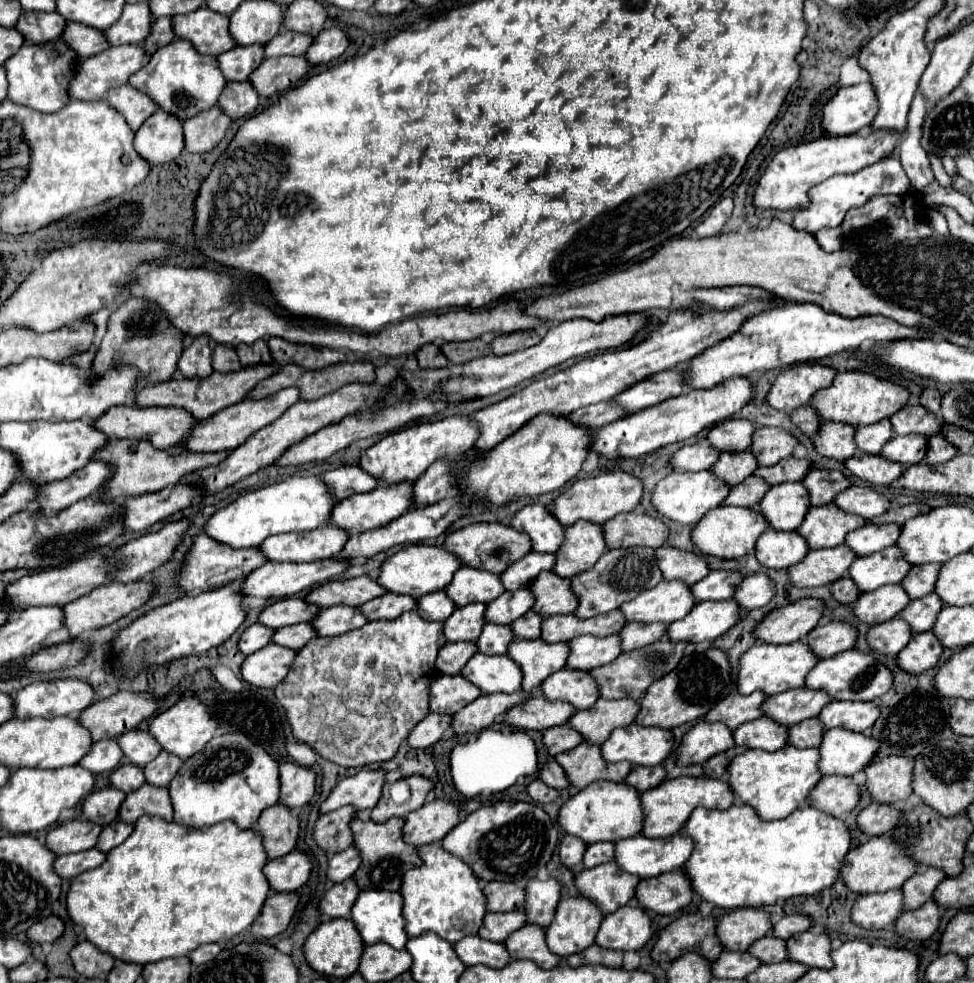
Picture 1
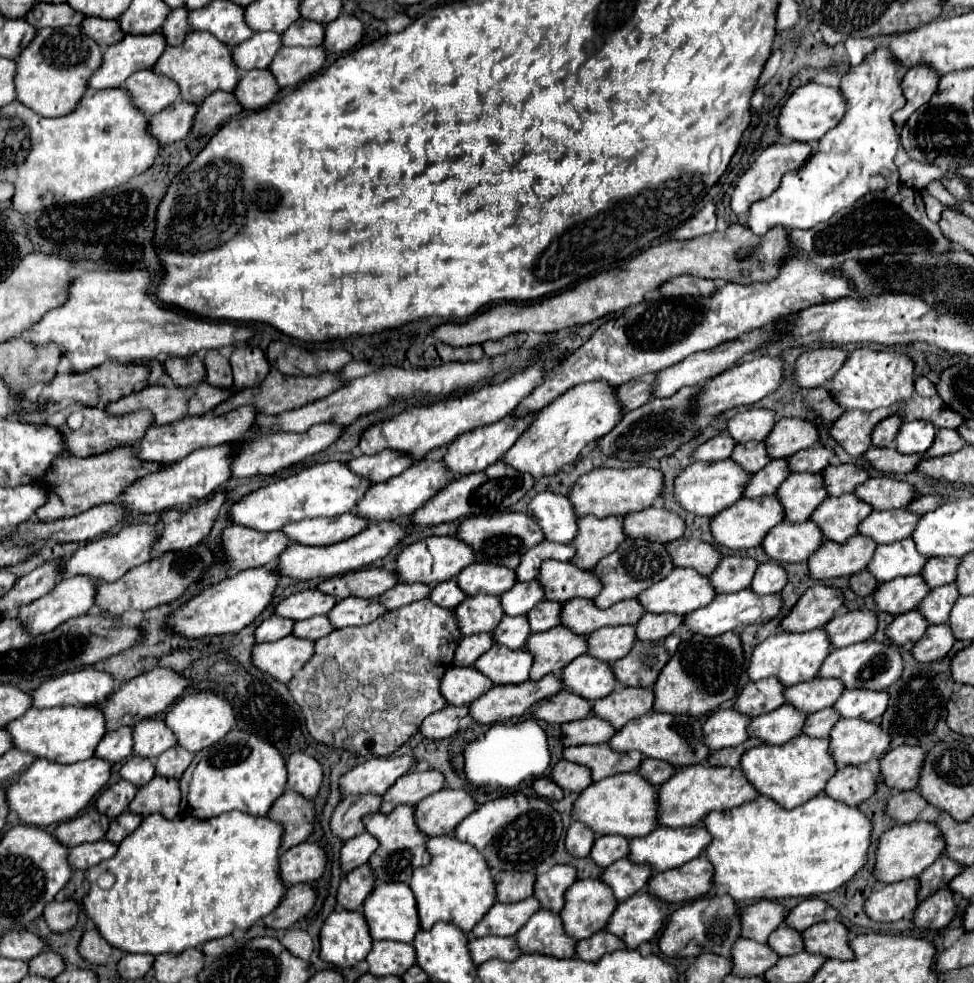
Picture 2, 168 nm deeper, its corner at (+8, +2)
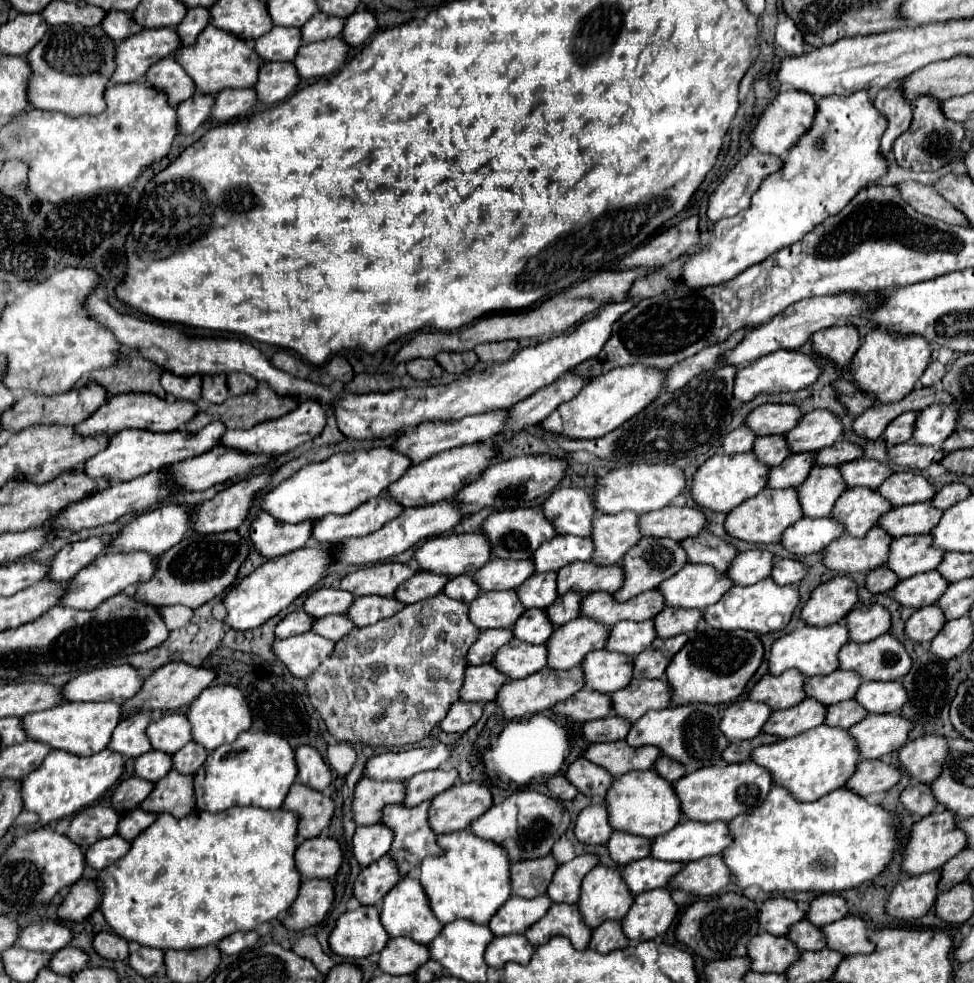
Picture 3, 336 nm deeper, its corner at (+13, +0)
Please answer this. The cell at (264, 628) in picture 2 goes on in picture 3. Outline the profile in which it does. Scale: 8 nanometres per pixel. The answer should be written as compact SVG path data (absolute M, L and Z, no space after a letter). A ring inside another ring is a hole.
M297 610L297 612L291 612L285 620L281 620L281 624L275 628L275 634L277 634L277 638L297 636L297 634L309 632L311 626L313 626L313 622L315 622L313 616L309 616L303 610Z

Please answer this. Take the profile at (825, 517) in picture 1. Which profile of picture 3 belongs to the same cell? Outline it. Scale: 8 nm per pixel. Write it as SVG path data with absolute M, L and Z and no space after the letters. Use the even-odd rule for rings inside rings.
M849 488L835 504L833 518L845 524L845 530L857 538L863 538L879 518L889 512L893 504L881 498L877 490L871 488Z

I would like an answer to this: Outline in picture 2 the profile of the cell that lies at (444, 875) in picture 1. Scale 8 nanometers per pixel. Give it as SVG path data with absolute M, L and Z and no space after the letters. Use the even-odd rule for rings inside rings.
M452 836L428 838L428 854L430 864L414 868L408 882L416 898L420 928L428 930L436 922L446 922L470 934L496 900L492 874L486 866L486 860L470 844L458 842Z

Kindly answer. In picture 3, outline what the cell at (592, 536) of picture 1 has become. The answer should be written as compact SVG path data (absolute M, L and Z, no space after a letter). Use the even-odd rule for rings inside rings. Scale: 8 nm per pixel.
M621 512L621 514L595 514L593 534L595 552L593 562L601 566L619 564L627 550L637 546L643 538L639 530L639 514Z

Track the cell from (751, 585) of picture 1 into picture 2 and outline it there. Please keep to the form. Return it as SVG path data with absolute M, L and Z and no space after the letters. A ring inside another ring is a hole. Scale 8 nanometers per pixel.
M774 560L770 562L764 562L764 564L758 564L756 572L754 572L754 580L750 582L750 590L752 592L760 592L762 596L764 594L770 594L770 592L780 592L786 584L786 572L782 570L782 566Z

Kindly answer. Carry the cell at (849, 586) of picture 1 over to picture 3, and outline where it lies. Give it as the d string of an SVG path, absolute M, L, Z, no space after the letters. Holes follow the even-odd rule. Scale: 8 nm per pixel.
M885 566L875 568L875 570L871 570L867 574L867 588L871 592L875 592L875 594L877 592L891 592L897 582L899 582L899 578L889 568L885 568Z

